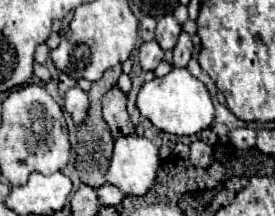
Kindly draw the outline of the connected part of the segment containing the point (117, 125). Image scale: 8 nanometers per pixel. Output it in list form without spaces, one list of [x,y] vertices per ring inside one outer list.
[[[117,87],[107,91],[103,97],[103,119],[109,125],[111,135],[115,139],[135,133],[135,127],[127,115],[125,103],[127,103],[127,97]]]

